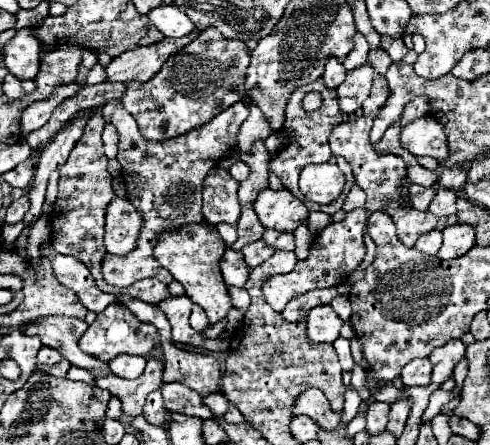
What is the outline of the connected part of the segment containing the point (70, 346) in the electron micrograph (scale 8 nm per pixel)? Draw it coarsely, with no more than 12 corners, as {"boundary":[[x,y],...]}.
{"boundary":[[44,316],[24,326],[56,348],[70,364],[108,372],[108,364],[78,348],[88,324],[80,318]]}

